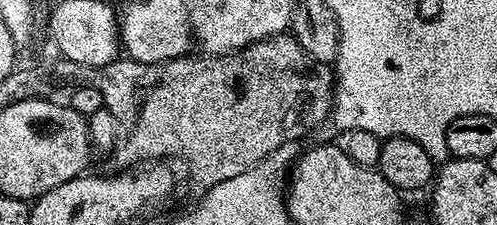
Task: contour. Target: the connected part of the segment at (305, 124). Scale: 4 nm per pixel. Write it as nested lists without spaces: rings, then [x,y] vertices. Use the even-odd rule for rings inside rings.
[[[288,33],[251,43],[249,47],[243,47],[241,51],[232,51],[228,55],[205,57],[199,53],[189,53],[180,59],[171,59],[165,63],[135,63],[133,59],[117,57],[113,63],[108,63],[102,68],[85,70],[83,75],[85,84],[92,84],[101,91],[103,110],[108,111],[110,117],[114,117],[116,126],[114,155],[117,155],[122,162],[128,163],[124,165],[140,165],[148,161],[148,158],[152,158],[152,161],[177,159],[188,170],[189,181],[200,193],[209,191],[214,185],[218,185],[218,181],[227,181],[230,177],[238,177],[238,173],[246,173],[246,169],[261,163],[267,155],[274,153],[274,149],[278,149],[284,143],[300,141],[307,131],[314,130],[323,119],[325,122],[332,110],[333,68],[329,64],[314,61],[308,56],[306,49],[302,49],[302,45],[298,45],[298,41]]]

